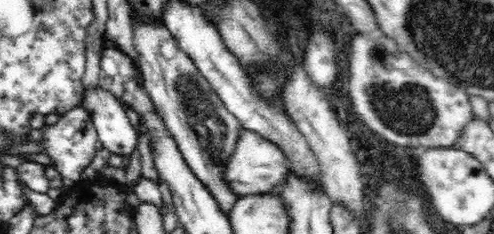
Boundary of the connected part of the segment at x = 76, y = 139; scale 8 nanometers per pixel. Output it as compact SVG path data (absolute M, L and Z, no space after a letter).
M81 103L64 113L52 126L42 128L43 149L52 160L55 169L62 175L61 188L69 189L81 180L82 171L90 165L96 152L97 131L90 117L90 111Z

